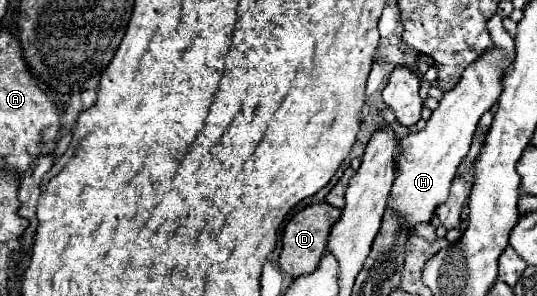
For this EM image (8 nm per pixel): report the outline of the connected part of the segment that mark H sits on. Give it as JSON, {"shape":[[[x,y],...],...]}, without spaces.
{"shape":[[[492,47],[480,59],[466,67],[458,85],[444,93],[438,107],[432,111],[426,127],[400,141],[400,153],[396,159],[396,179],[388,207],[400,213],[400,223],[414,227],[428,223],[434,215],[436,205],[444,203],[450,193],[450,183],[456,175],[460,159],[468,153],[476,125],[500,97],[502,79],[512,69],[506,49]]]}

